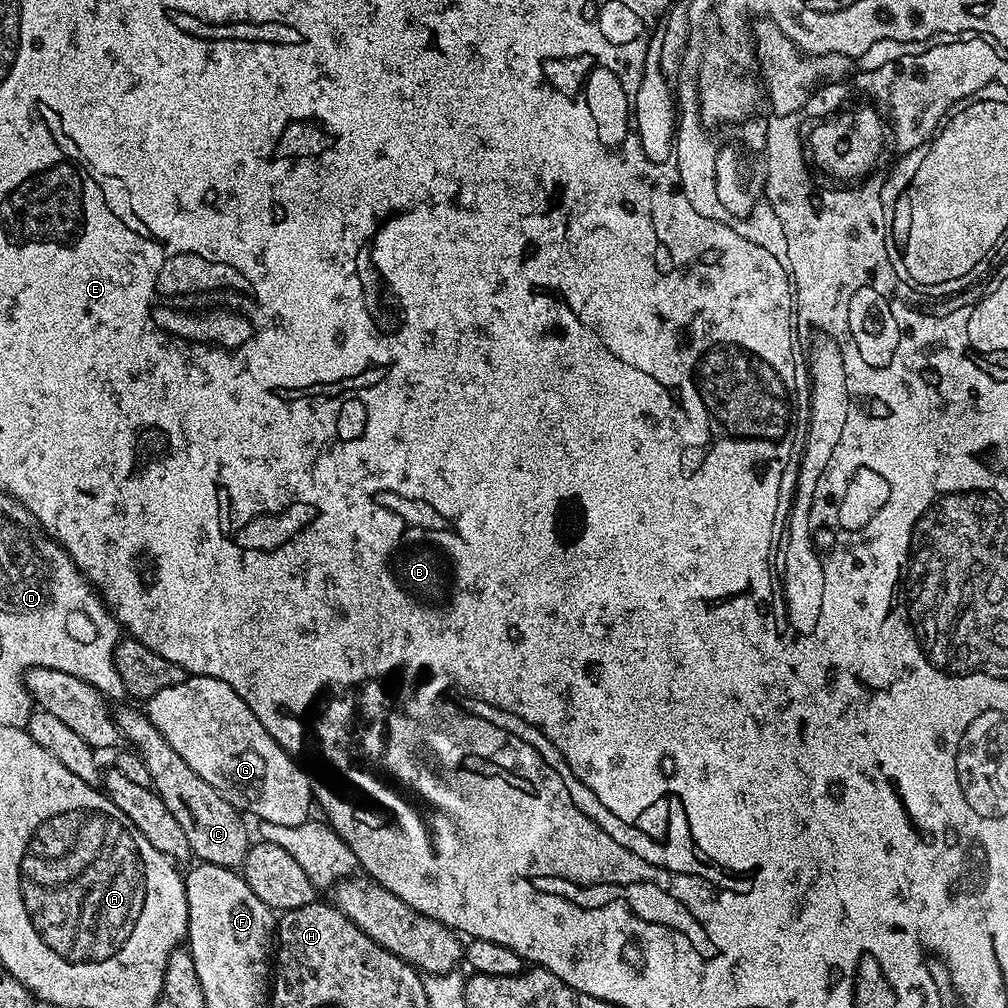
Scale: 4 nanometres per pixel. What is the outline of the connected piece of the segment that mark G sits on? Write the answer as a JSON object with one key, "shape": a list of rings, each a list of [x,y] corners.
{"shape":[[[189,675],[178,686],[154,694],[146,702],[146,711],[158,734],[178,750],[186,766],[198,778],[206,778],[237,812],[274,822],[274,826],[298,826],[310,819],[308,811],[314,808],[310,776],[296,765],[297,757],[274,742],[250,706],[226,682]]]}

